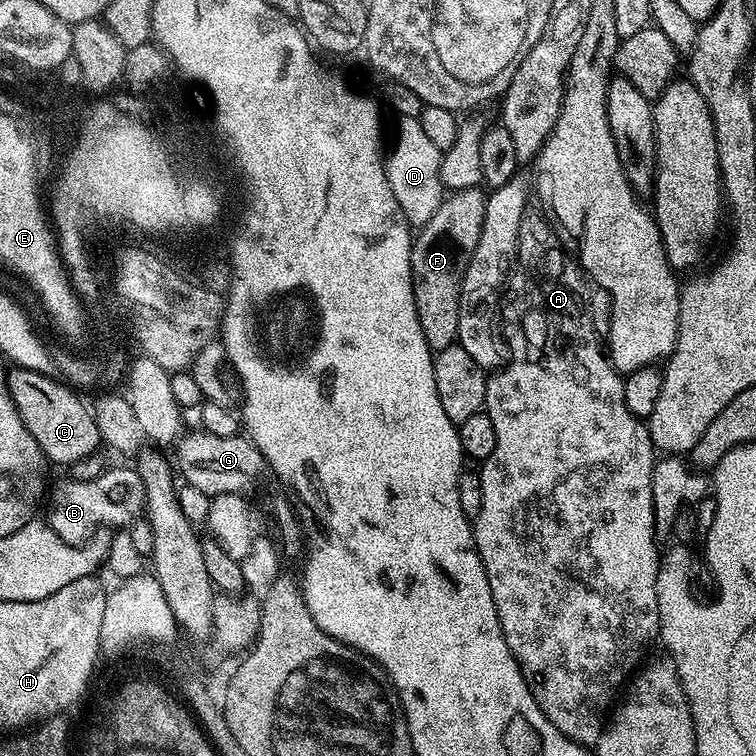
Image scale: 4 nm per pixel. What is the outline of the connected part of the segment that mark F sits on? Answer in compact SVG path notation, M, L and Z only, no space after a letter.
M481 187L464 188L451 193L443 200L436 214L419 229L412 245L411 270L412 292L419 314L419 324L429 348L440 351L455 343L458 318L460 317L461 282L464 280L468 259L481 237L485 221L487 195Z

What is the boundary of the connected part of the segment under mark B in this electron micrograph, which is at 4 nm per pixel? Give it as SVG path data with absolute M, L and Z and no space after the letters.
M109 467L92 481L76 481L63 478L51 487L48 503L50 514L46 516L55 533L67 544L83 545L96 528L100 526L129 527L139 519L146 508L145 487L141 476L133 467Z

